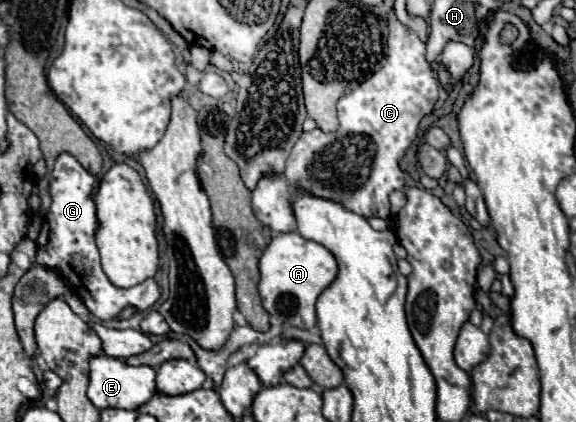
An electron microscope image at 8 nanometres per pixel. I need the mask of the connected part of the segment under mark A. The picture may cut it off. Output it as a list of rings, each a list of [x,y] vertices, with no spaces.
[[[285,232],[273,236],[259,260],[259,270],[259,294],[263,298],[265,310],[291,326],[313,328],[317,324],[315,302],[319,294],[337,278],[339,268],[335,256],[325,246],[305,240],[297,232]]]

